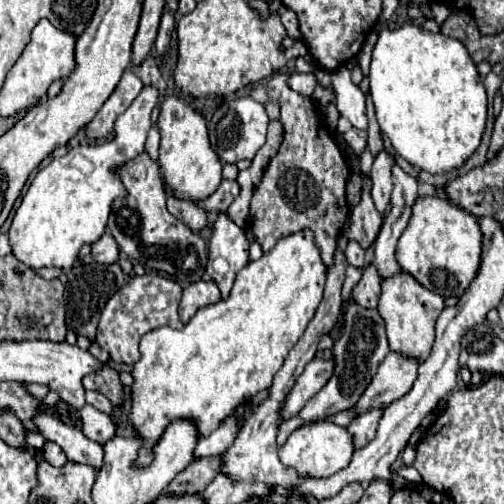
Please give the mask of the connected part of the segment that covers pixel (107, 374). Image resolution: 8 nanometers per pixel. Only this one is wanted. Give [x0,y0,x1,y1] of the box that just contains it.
[83,365,123,405]

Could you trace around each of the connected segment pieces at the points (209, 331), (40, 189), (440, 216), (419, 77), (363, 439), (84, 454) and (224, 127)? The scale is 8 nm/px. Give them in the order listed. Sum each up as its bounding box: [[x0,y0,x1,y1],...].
[[131,229,325,465],[9,87,157,269],[397,195,483,297],[369,23,487,175],[347,409,383,449],[35,413,103,471],[209,97,267,165]]

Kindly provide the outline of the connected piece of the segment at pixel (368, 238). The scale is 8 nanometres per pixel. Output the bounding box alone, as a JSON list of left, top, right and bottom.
[347,175,383,249]

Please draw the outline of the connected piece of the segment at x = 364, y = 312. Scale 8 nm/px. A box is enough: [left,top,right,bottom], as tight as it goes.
[277,301,389,447]

